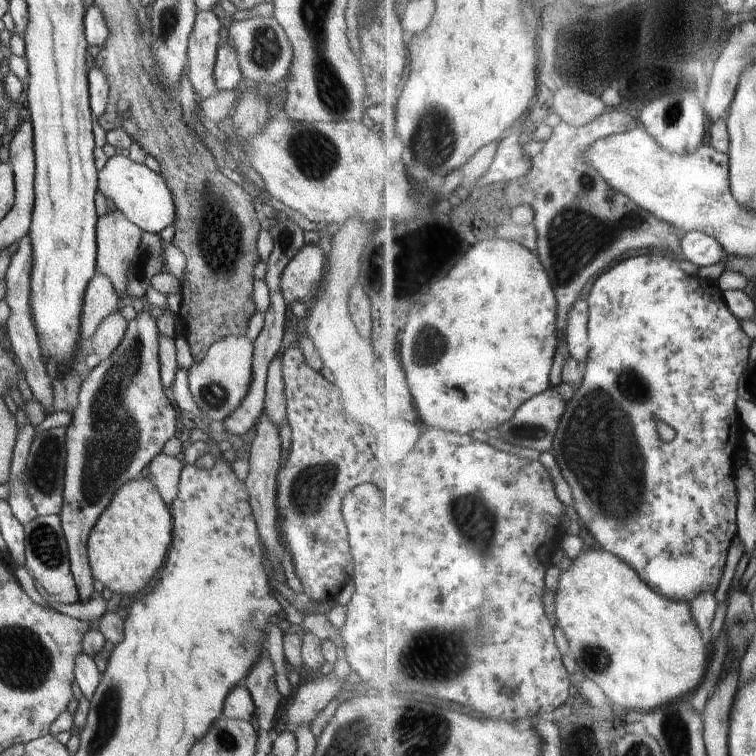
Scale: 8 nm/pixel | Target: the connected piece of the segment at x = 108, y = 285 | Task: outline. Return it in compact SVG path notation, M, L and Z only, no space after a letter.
M95 274L86 284L86 292L82 300L80 340L83 343L89 344L104 318L118 311L118 304L120 304L120 299L111 280L102 274Z

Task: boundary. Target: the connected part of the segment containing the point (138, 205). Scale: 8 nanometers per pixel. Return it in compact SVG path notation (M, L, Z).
M114 155L97 174L97 190L104 198L113 201L120 214L143 231L159 234L174 224L174 200L162 175L156 174L144 164L135 163L123 155Z

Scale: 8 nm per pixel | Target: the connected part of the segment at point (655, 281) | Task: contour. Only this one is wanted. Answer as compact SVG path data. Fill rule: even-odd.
M642 254L628 258L607 270L593 285L591 303L591 358L588 358L587 371L580 390L569 400L566 416L556 435L552 454L555 456L563 476L570 482L574 490L574 507L584 521L596 542L606 550L611 551L630 566L639 571L640 576L656 592L666 598L680 602L695 601L696 598L718 590L724 569L728 564L728 552L731 543L739 537L739 486L736 486L736 468L734 454L738 444L744 438L744 426L738 414L740 400L740 380L748 370L751 361L752 346L755 340L750 338L740 322L737 314L728 306L723 289L711 286L710 281L702 279L698 274L690 276L676 257L662 254ZM658 422L666 422L678 430L674 442L664 442L658 432Z

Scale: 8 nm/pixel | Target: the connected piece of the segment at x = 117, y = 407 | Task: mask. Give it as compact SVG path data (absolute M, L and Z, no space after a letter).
M141 312L128 321L128 328L122 342L82 380L78 394L78 406L72 411L72 421L66 426L66 462L63 486L64 504L60 509L61 525L69 550L70 566L78 590L78 603L87 604L96 596L94 579L88 564L87 542L90 531L100 515L108 508L112 497L120 486L140 478L142 470L162 454L164 444L176 433L176 416L170 400L164 394L158 362L158 326L156 317Z

